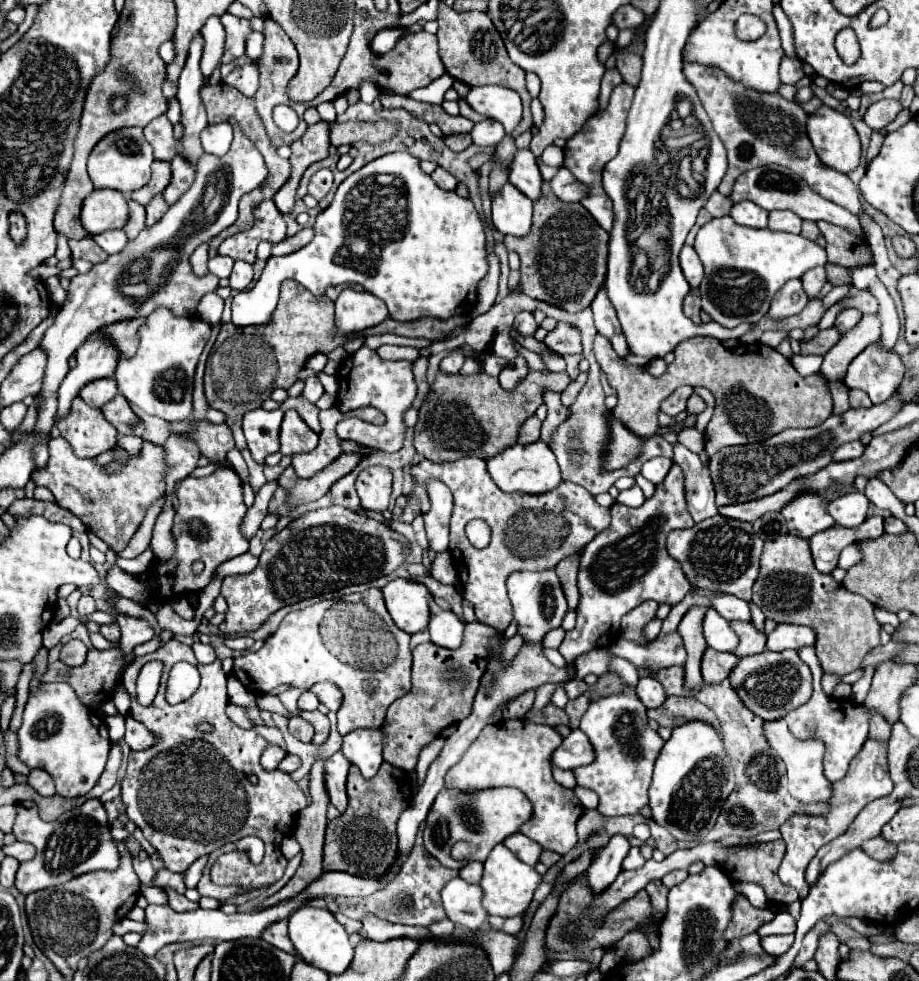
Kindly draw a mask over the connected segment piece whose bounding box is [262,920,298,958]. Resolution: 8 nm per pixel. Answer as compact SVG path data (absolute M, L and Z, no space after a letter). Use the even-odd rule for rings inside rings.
M286 920L282 922L274 922L274 926L268 926L268 930L264 930L262 934L262 940L266 940L268 944L280 948L280 950L286 950L288 954L292 954L294 958L298 958L298 952L294 950L290 938L288 938L288 930L286 930Z

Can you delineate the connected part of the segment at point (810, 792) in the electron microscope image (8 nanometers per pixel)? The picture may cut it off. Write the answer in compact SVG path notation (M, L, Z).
M784 718L764 722L764 736L766 736L766 742L770 744L770 748L774 748L778 752L778 756L784 760L784 764L788 768L788 790L790 790L790 794L794 794L794 798L798 798L804 804L828 802L832 782L822 774L822 754L824 754L822 742L818 742L816 738L810 742L798 742L790 734L790 730L786 728Z

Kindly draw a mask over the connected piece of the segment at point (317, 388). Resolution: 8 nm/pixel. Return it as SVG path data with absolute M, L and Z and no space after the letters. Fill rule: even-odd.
M310 376L310 378L304 380L302 396L304 396L308 402L316 404L316 400L318 400L322 394L324 394L324 388L322 388L322 384L320 384L320 380L318 380L316 376Z

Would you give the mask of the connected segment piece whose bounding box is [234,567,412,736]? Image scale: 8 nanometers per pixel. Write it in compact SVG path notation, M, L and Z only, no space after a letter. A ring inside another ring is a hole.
M401 567L388 576L357 584L353 586L353 591L362 593L358 602L336 602L335 593L329 593L281 608L258 630L248 633L258 641L266 640L276 631L258 652L246 652L234 658L234 676L252 694L268 694L284 684L294 688L310 688L316 682L330 680L344 694L344 704L336 714L337 730L342 736L356 728L380 728L384 724L388 706L412 688L412 654L408 648L410 634L402 632L392 622L384 606L382 592L376 590L396 578L409 579L410 576ZM294 610L298 612L292 612Z

